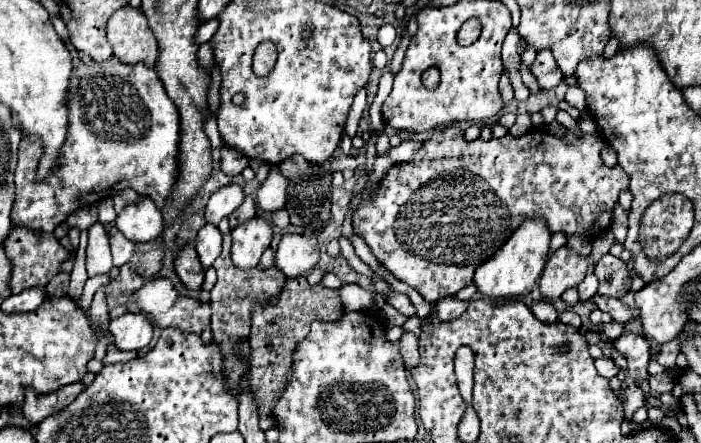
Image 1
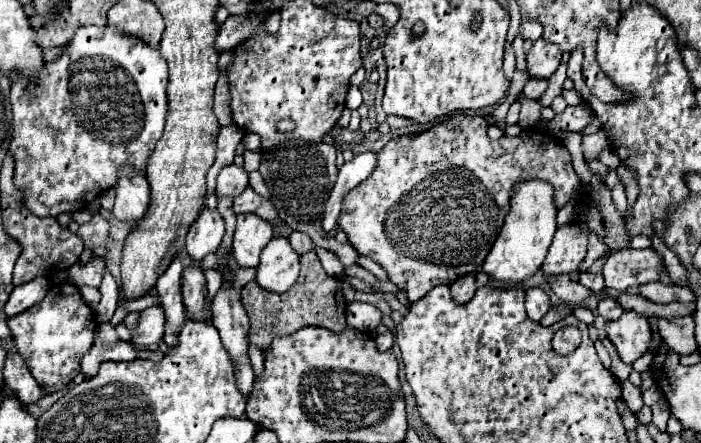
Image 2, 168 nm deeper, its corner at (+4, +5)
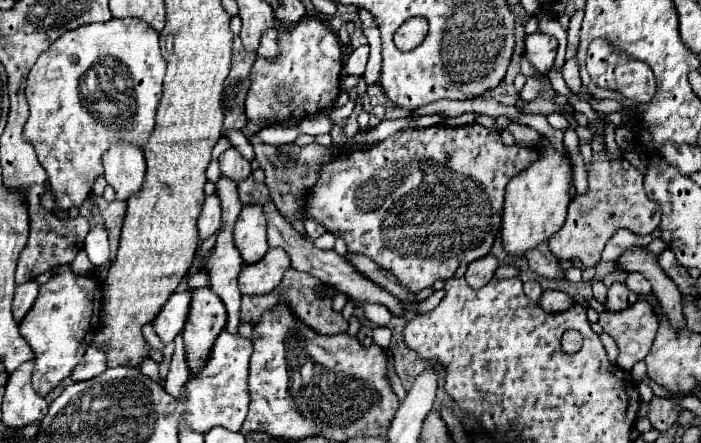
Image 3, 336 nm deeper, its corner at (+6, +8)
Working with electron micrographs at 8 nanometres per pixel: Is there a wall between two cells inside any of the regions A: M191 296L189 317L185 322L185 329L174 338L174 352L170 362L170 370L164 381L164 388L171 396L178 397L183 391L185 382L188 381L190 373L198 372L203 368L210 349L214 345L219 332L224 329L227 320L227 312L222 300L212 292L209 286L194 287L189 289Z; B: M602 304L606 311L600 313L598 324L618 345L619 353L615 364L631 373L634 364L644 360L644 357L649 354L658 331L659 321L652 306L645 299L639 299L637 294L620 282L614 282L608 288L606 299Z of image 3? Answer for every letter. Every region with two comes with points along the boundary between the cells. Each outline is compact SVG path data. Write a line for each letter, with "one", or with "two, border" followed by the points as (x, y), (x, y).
A: two, border (181, 333), (187, 368), (190, 372)
B: two, border (638, 298), (625, 309), (605, 312)

